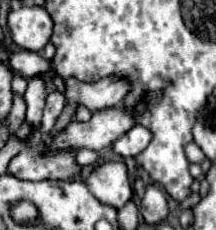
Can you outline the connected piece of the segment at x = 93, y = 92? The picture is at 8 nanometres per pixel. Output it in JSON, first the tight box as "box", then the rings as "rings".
{"box":[56,77,132,131],"rings":[[[104,77],[96,83],[82,83],[78,79],[66,81],[66,107],[56,121],[56,131],[66,127],[74,119],[74,107],[86,105],[90,111],[122,105],[124,97],[132,89],[130,81],[124,77]]]}

